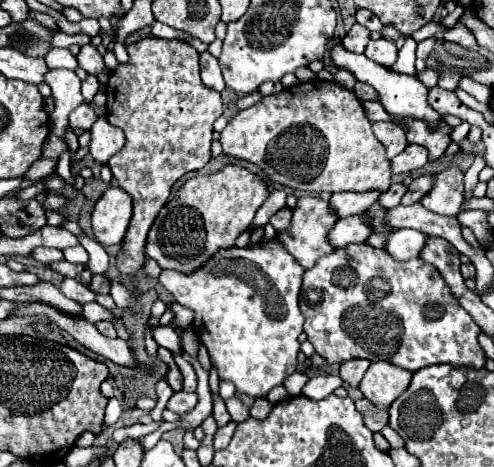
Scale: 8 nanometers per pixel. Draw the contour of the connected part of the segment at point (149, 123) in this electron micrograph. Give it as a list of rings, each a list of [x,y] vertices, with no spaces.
[[[142,38],[128,46],[128,64],[118,64],[116,70],[110,72],[108,84],[106,84],[106,120],[122,128],[126,134],[126,144],[120,152],[116,152],[108,166],[112,170],[114,180],[122,190],[126,190],[132,196],[134,202],[134,214],[130,228],[124,236],[122,250],[116,256],[116,268],[122,276],[134,278],[136,272],[144,266],[146,258],[146,238],[148,232],[158,216],[158,212],[164,208],[170,190],[178,178],[182,178],[190,170],[200,170],[208,164],[212,158],[210,144],[212,144],[212,124],[218,116],[222,116],[222,96],[220,92],[212,92],[212,88],[204,88],[200,80],[200,52],[182,40],[164,40],[164,38]]]

